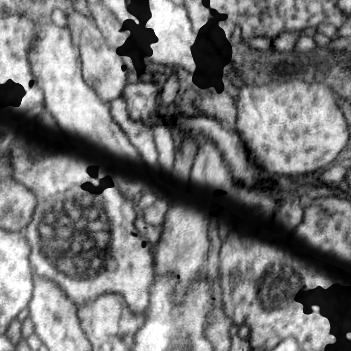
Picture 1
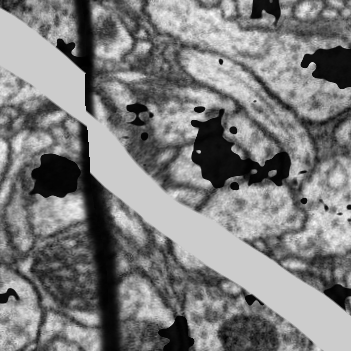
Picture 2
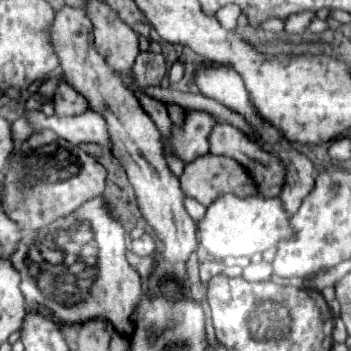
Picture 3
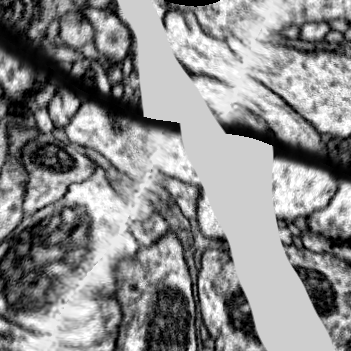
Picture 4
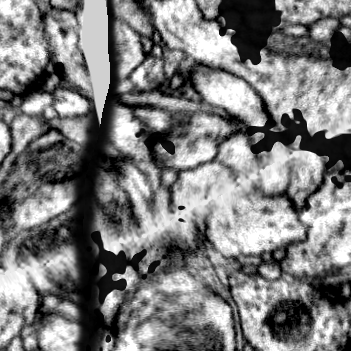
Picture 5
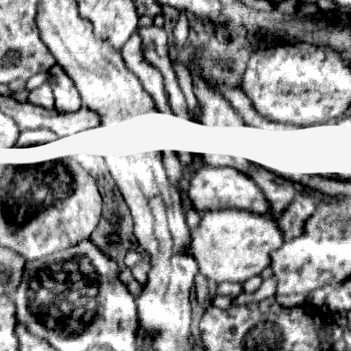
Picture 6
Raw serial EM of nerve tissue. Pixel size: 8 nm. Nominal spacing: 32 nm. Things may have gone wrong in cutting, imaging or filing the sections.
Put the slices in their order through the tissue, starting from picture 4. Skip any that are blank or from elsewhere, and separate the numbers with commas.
4, 2, 5, 3, 1, 6

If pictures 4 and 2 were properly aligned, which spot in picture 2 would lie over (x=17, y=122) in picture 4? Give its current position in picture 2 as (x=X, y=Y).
(x=32, y=138)

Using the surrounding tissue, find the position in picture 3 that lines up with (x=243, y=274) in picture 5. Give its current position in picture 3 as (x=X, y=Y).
(x=228, y=275)

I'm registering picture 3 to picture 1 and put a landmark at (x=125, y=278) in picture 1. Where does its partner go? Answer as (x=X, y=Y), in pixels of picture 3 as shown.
(x=113, y=306)

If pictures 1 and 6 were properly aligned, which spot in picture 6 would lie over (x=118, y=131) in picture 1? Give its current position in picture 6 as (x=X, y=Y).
(x=132, y=76)

